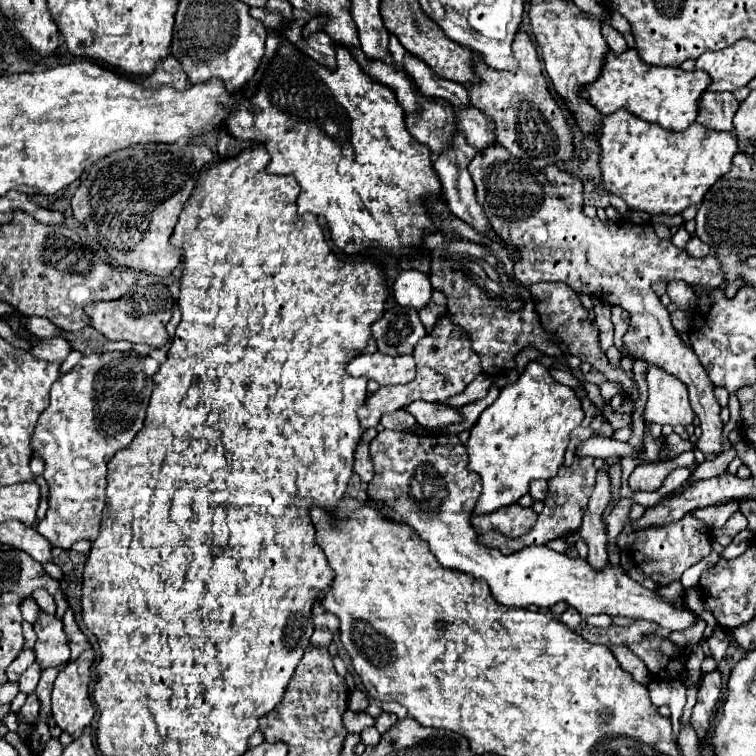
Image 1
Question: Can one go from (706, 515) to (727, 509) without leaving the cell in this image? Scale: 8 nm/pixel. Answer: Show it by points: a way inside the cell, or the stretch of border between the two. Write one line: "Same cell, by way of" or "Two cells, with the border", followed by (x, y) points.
Same cell, by way of (717, 513)

